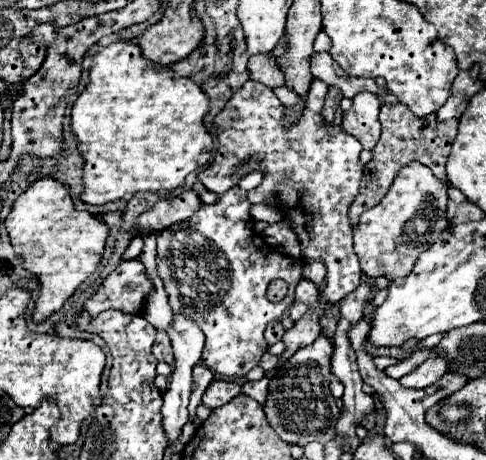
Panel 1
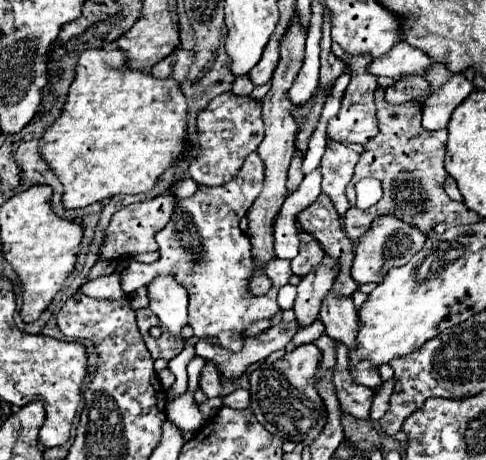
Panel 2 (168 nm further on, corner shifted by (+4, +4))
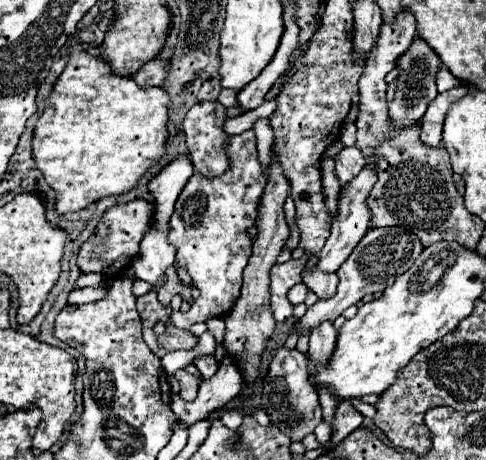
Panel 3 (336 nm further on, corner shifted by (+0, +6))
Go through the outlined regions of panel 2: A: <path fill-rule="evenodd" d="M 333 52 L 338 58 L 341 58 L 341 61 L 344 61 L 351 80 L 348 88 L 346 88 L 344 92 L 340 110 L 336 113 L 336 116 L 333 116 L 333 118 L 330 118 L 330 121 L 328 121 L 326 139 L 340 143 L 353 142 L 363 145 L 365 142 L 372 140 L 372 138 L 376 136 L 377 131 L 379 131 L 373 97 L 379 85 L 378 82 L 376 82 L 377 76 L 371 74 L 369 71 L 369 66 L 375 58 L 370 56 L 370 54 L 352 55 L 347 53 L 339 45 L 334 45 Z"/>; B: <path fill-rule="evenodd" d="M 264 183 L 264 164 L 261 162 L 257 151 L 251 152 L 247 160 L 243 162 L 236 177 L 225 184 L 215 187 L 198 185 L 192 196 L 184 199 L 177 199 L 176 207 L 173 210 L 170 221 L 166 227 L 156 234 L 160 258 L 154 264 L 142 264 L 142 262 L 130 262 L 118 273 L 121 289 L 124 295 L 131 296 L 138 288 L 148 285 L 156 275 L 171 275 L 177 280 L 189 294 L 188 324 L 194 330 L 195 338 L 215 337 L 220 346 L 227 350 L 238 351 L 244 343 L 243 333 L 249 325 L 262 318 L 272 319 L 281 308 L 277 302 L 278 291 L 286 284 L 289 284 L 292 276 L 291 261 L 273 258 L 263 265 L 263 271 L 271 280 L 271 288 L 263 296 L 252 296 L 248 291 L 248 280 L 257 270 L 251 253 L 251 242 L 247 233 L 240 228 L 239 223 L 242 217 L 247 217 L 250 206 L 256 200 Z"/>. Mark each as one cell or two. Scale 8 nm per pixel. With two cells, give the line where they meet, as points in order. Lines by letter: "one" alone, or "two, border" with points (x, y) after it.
A: one
B: one

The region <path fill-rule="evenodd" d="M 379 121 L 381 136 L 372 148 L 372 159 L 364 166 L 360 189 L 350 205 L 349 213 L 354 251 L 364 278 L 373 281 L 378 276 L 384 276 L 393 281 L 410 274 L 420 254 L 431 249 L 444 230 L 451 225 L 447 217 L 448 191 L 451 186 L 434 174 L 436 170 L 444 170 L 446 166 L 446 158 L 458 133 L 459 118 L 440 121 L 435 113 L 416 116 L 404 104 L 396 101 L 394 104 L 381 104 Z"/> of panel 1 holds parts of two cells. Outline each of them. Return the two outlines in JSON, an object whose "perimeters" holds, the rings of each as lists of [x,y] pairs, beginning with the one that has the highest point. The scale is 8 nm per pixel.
{"perimeters":[[[[399,101],[394,104],[381,104],[379,121],[381,125],[380,139],[372,148],[372,159],[364,166],[360,189],[354,202],[350,205],[352,227],[356,226],[357,219],[360,219],[360,215],[365,210],[372,209],[381,202],[388,192],[389,186],[405,164],[413,161],[424,163],[433,174],[436,174],[436,170],[444,170],[446,158],[450,154],[459,127],[459,118],[440,121],[435,113],[423,117],[416,116]]],[[[413,161],[400,169],[381,202],[365,210],[353,227],[354,251],[364,278],[373,281],[384,276],[393,281],[412,272],[420,254],[431,249],[451,225],[447,217],[450,188],[424,163]]]]}

